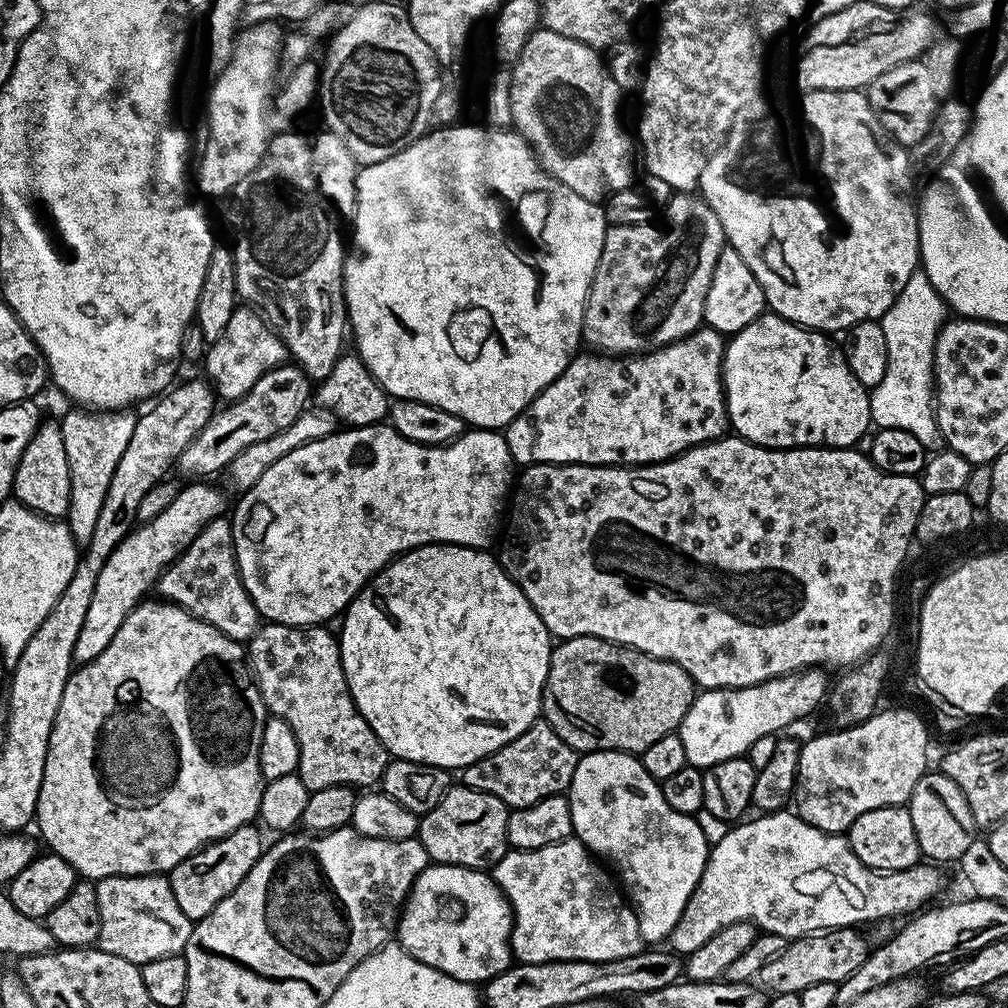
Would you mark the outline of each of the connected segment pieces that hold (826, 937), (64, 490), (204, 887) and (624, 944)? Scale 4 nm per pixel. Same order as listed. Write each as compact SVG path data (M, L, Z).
M855 927L829 928L813 932L811 936L797 936L789 940L786 950L774 958L774 962L766 962L755 978L755 983L768 994L790 994L806 990L806 986L814 986L817 982L834 982L840 985L868 956L870 944L864 941L863 931Z
M55 419L41 422L26 450L22 450L12 490L15 499L40 516L67 517L70 506L70 462L66 462L66 445L62 442L62 430Z
M243 824L238 830L226 834L226 838L198 849L193 856L172 868L168 881L174 890L174 899L186 918L194 922L206 918L206 914L210 914L210 910L214 910L222 898L229 896L240 885L242 878L246 878L246 874L250 874L262 851L259 831L259 827Z
M575 838L541 848L510 850L494 865L490 875L512 908L512 954L519 963L550 963L553 960L610 962L642 951L645 943L640 937L633 905L622 895L617 881L611 875L608 877L600 867L601 861Z

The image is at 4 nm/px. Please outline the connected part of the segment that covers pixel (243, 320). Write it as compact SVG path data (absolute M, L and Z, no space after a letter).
M238 306L234 310L234 314L230 314L230 322L226 322L226 330L222 330L220 337L207 345L202 359L202 367L204 366L205 370L208 371L206 379L212 385L217 397L221 401L231 402L241 400L250 390L250 386L254 386L254 382L258 382L258 378L262 378L262 374L266 374L271 368L285 363L285 360L284 341L276 335L270 327L269 321L255 307Z

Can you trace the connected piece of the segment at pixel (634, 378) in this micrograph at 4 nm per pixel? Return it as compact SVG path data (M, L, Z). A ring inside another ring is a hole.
M701 326L686 338L639 356L577 354L554 382L531 400L522 414L508 423L504 432L510 454L517 465L529 464L657 464L699 444L725 435L729 427L724 406L724 383L720 365L724 361L725 337Z

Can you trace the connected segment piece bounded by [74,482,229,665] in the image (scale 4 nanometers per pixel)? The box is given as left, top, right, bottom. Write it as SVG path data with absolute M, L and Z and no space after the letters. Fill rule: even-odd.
M212 482L185 483L174 502L170 502L158 518L137 523L128 536L114 546L110 558L106 558L106 566L102 566L102 574L98 574L78 642L74 642L74 661L77 665L89 664L98 658L98 654L102 654L102 650L106 650L106 646L110 646L110 638L118 634L118 626L122 626L137 604L155 589L160 575L188 549L190 542L207 524L221 519L229 511L227 508L227 494L215 488Z

